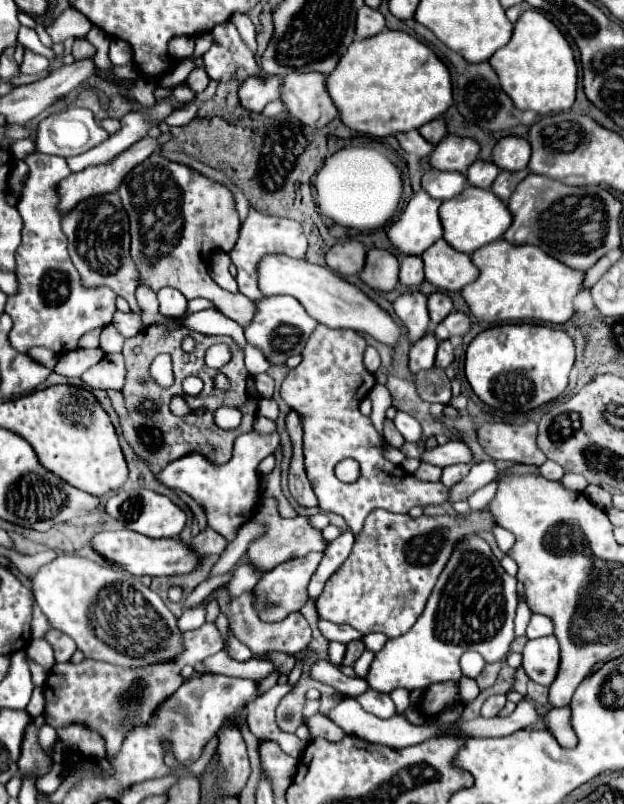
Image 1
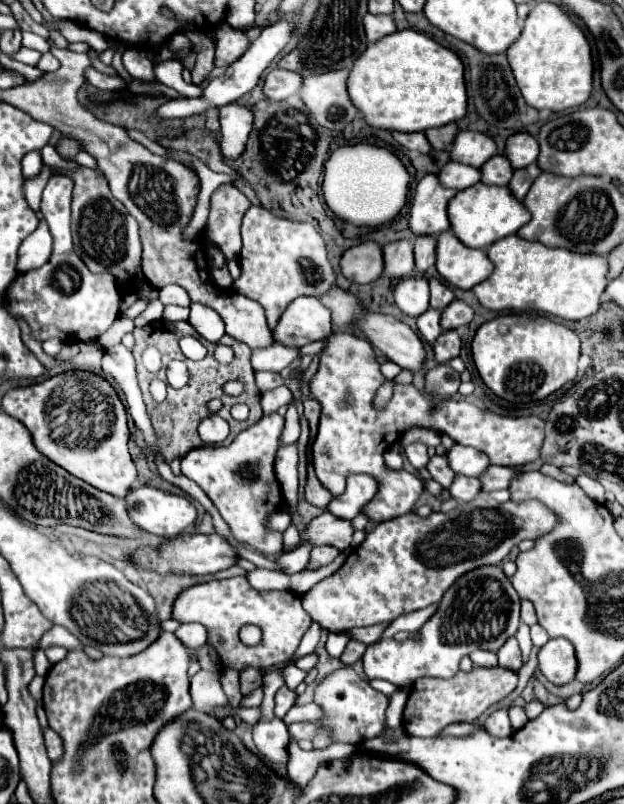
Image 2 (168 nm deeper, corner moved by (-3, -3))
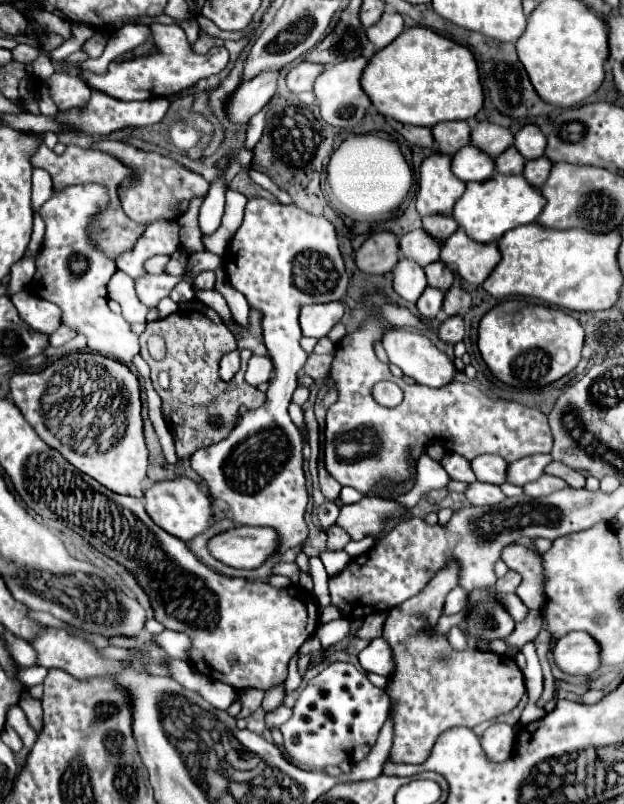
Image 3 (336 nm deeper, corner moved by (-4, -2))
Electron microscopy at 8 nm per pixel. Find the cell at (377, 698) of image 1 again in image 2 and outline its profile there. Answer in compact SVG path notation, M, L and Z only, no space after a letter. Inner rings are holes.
M342 667L338 671L334 671L332 675L328 675L314 693L316 703L324 709L324 719L314 721L314 723L294 723L288 727L290 737L300 741L300 739L312 739L314 729L324 725L330 727L336 741L342 743L352 743L352 731L358 733L358 743L380 735L380 731L384 729L384 721L386 721L386 709L390 699L382 693L378 693L376 689L370 687L370 683L366 679L360 679L352 667Z

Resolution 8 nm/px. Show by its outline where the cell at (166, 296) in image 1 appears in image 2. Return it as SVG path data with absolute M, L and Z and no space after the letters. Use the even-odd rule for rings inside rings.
M168 285L164 289L160 289L160 301L164 305L178 305L178 307L188 307L190 299L186 295L186 291L182 287L176 285Z

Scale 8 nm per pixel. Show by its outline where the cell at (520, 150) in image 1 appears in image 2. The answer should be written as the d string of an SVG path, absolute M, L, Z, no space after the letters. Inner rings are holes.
M514 133L506 141L506 157L514 169L522 169L536 161L538 141L530 133Z

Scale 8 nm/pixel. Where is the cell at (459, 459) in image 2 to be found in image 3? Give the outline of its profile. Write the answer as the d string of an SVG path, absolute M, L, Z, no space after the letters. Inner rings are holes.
M483 454L475 460L471 460L473 472L479 482L489 482L489 484L503 484L507 480L507 462L501 456L489 456Z

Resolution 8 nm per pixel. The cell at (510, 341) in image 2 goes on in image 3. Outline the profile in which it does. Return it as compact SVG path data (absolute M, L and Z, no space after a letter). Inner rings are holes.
M511 298L499 302L481 318L477 346L487 366L501 382L537 390L569 374L579 364L583 338L585 332L581 324L563 310Z

